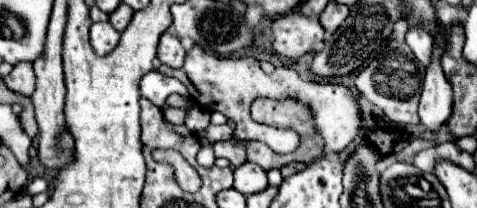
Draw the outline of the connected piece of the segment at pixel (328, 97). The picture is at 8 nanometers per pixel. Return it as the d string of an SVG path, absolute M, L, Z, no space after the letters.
M193 46L187 52L185 64L181 68L169 68L161 64L157 68L165 76L173 76L181 80L187 90L189 98L207 110L217 110L229 118L235 120L235 138L239 140L259 140L267 144L277 154L289 154L299 146L299 136L293 130L281 130L275 126L267 126L251 120L249 106L257 96L267 98L297 98L303 104L309 104L315 112L315 126L323 134L325 140L325 152L341 152L345 150L359 134L363 126L363 116L359 102L355 100L353 92L343 84L327 84L327 82L315 82L315 80L301 80L299 74L291 68L275 70L273 74L265 74L259 68L259 62L253 56L241 56L241 58L223 58L207 54L203 48Z

